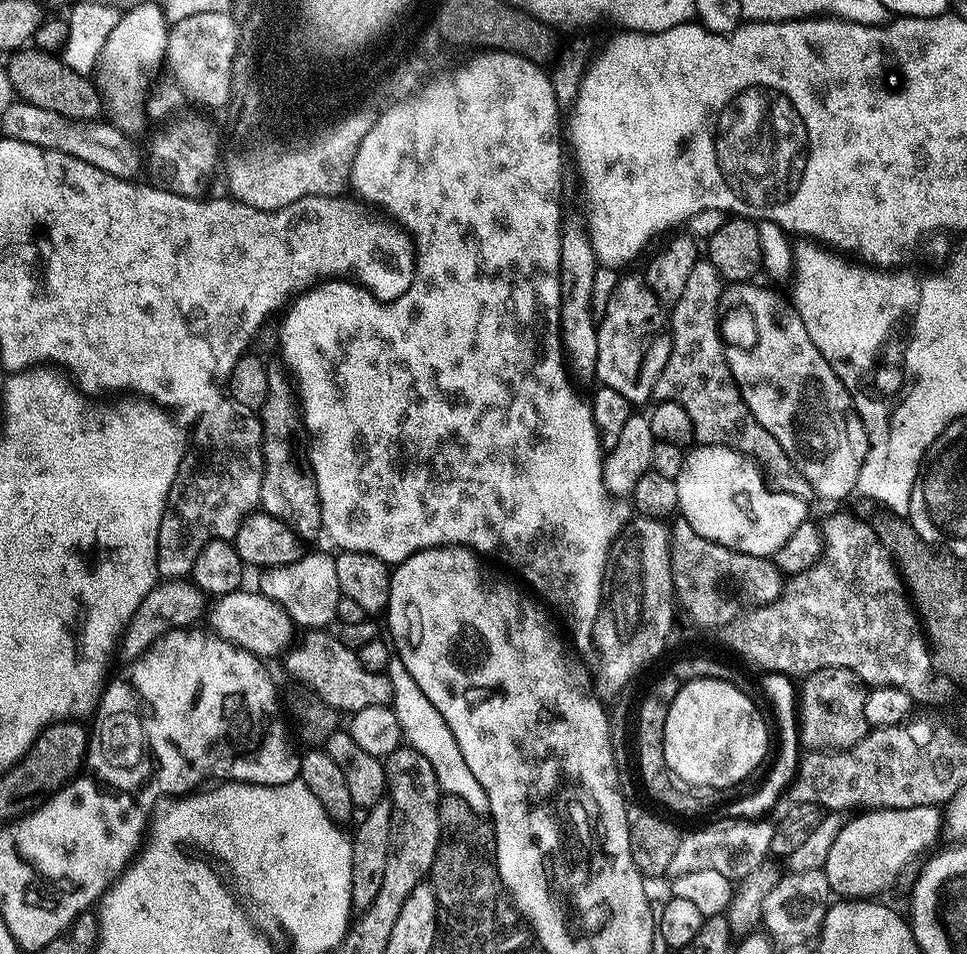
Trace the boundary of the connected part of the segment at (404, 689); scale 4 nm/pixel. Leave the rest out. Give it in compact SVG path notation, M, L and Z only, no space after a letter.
M393 658L388 661L386 675L392 687L390 707L396 713L400 734L407 747L418 750L418 754L422 754L422 758L430 762L430 770L434 770L434 778L438 778L438 786L443 795L462 798L462 802L470 805L470 810L474 810L479 816L487 817L489 811L486 790L478 783L478 778L474 778L466 758L462 758L462 750L458 750L458 742L446 718L442 718L434 702L430 702L430 698L426 698L426 694L418 690L418 682L410 678L410 670L402 666L400 659Z

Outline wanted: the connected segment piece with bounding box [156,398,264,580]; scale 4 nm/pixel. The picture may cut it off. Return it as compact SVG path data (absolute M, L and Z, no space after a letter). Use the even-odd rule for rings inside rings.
M221 398L214 406L210 406L210 410L202 413L195 424L196 440L200 443L200 461L189 472L188 469L181 471L170 486L168 506L164 510L162 526L158 530L156 574L164 580L187 577L198 554L211 540L235 541L238 526L242 526L244 519L260 508L264 455L259 415L231 398Z

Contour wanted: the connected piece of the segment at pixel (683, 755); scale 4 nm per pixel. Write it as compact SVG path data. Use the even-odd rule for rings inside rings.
M701 676L699 680L685 680L680 685L678 694L666 714L666 730L664 731L664 753L669 770L678 778L684 780L685 784L691 785L696 790L712 790L708 788L728 788L731 784L740 784L760 763L764 760L764 755L768 752L768 724L764 721L762 713L756 709L754 701L748 697L749 693L745 689L732 684L729 680L717 680L710 676Z

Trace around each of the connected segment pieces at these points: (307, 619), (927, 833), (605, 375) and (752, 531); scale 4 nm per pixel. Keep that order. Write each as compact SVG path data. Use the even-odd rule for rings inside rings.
M320 554L301 555L299 560L281 568L265 569L259 573L261 596L272 600L283 608L293 625L304 630L322 630L337 619L337 604L342 595L338 586L338 574L331 571L324 576L324 558Z
M936 806L878 808L853 816L853 820L837 827L836 837L822 856L829 889L840 898L879 897L879 892L886 891L915 856L923 857L933 847L931 844L940 836L940 824L942 828L942 812Z
M639 275L617 279L614 294L610 294L610 302L606 302L604 315L599 317L598 358L596 359L595 379L603 387L618 390L622 398L626 398L633 406L647 405L653 399L652 391L656 380L662 374L672 349L672 334L666 330L666 312L659 300Z
M701 444L687 449L682 474L675 480L678 512L702 538L718 542L733 552L775 557L776 552L809 519L809 505L794 494L773 490L760 467L750 456L717 444Z

